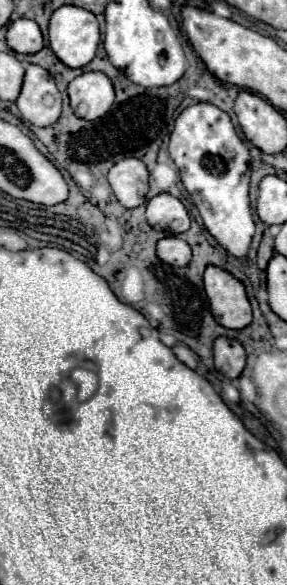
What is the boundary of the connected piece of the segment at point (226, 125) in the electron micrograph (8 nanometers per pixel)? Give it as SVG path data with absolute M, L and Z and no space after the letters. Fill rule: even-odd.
M207 102L187 106L175 120L169 156L179 168L181 182L191 194L207 232L231 256L245 258L255 234L249 206L249 150L237 136L229 114Z

